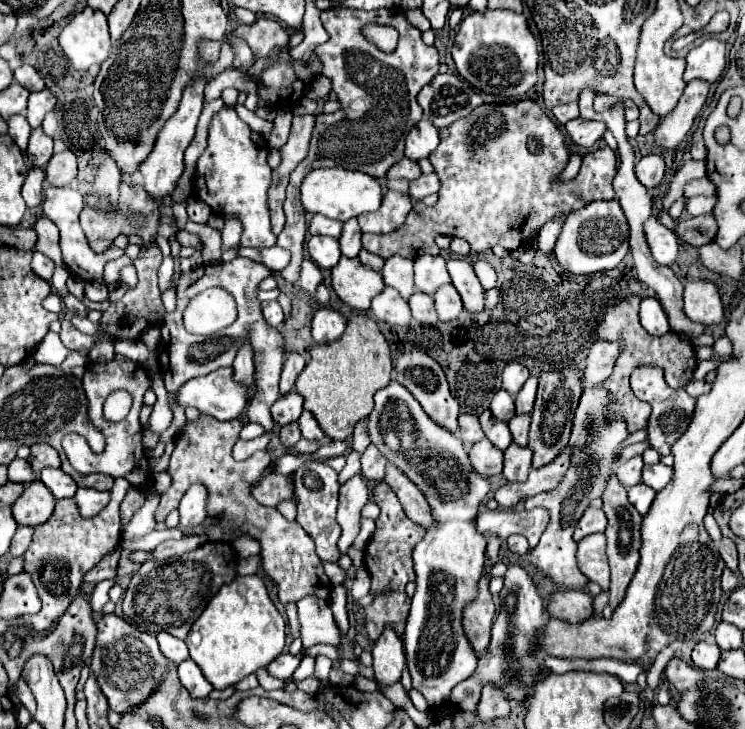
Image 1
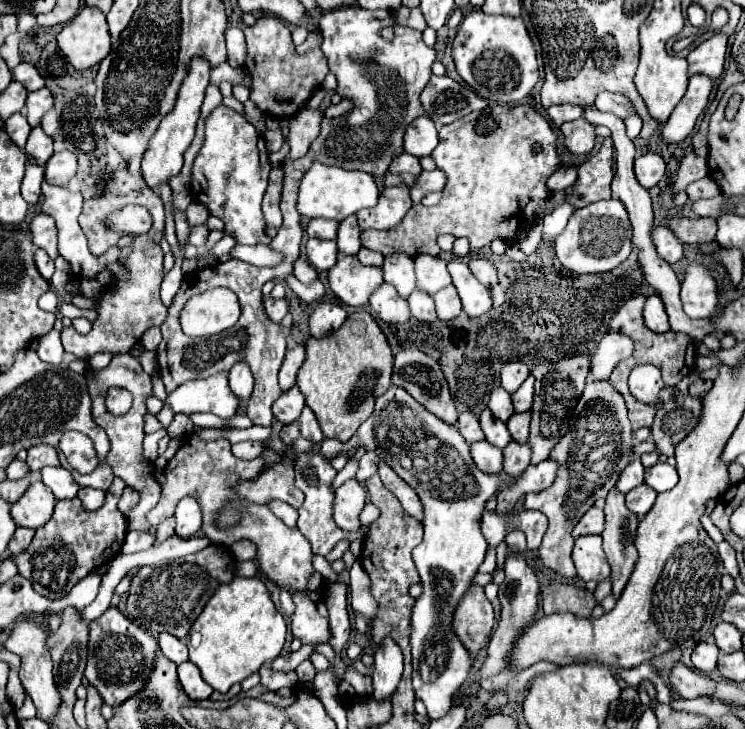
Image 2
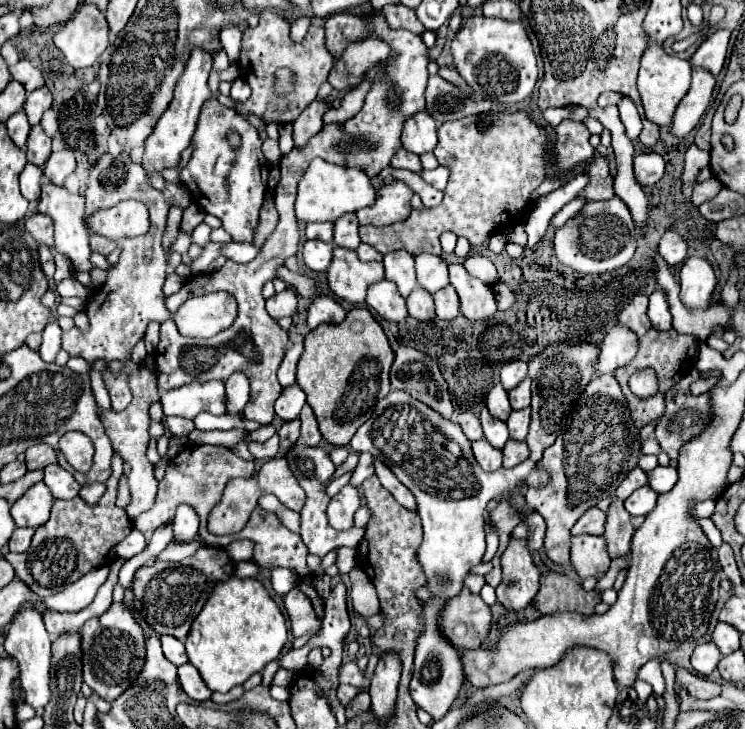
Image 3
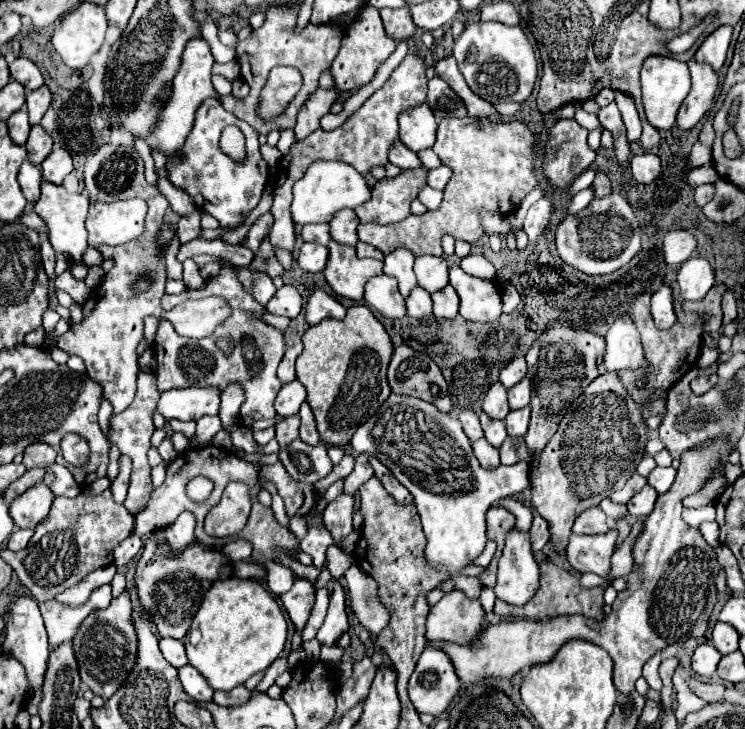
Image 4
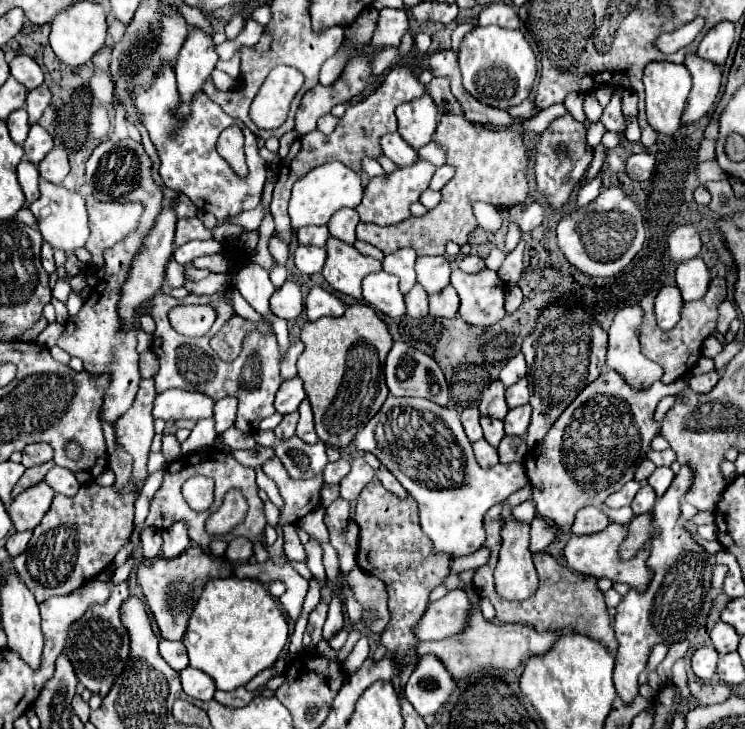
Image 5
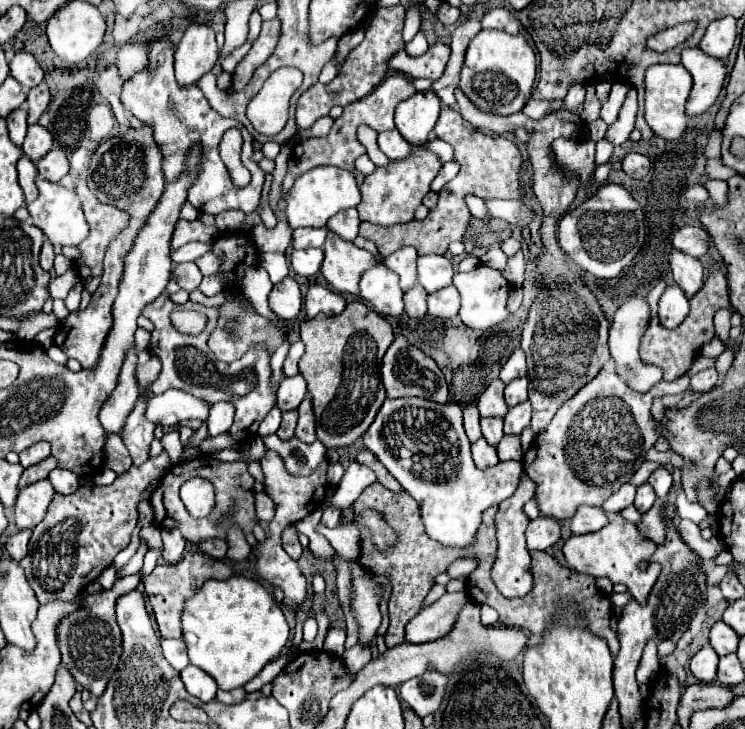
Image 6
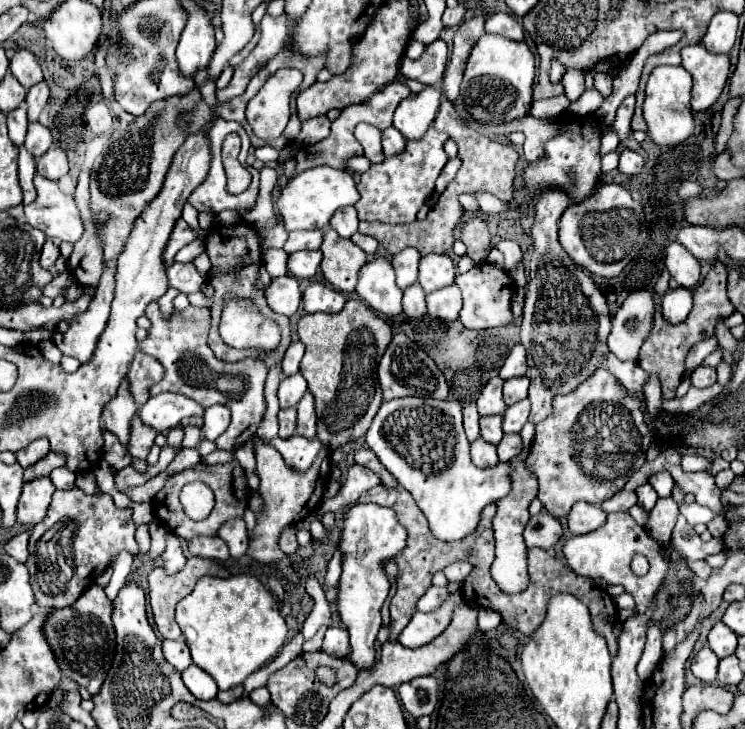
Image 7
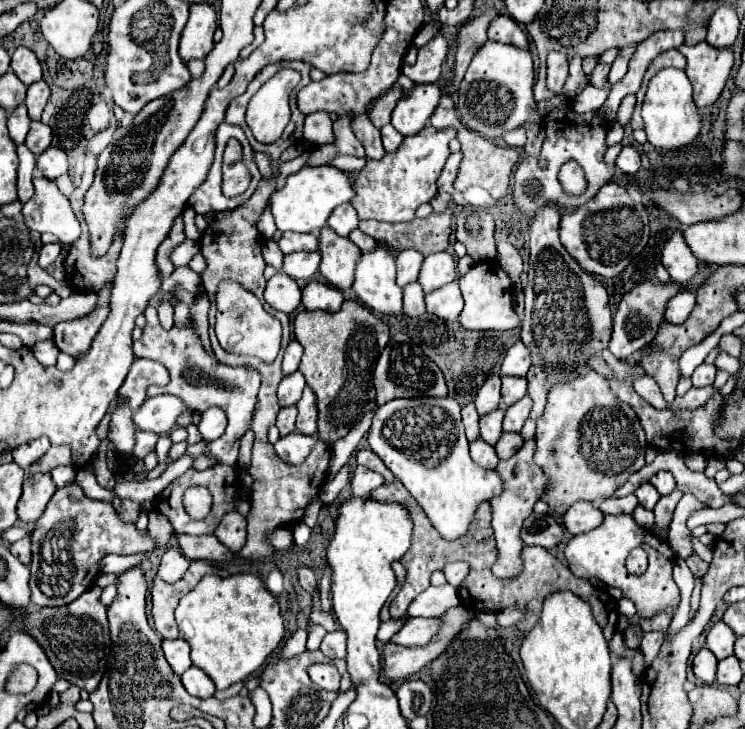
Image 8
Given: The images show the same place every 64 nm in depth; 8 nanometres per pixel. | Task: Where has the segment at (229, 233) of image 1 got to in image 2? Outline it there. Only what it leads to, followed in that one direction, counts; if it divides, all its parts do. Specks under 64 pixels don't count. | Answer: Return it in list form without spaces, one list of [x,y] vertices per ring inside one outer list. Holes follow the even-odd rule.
[[[224,234],[224,238],[212,246],[212,250],[210,250],[210,258],[218,260],[222,254],[230,252],[230,248],[232,248],[234,244],[236,244],[236,242],[234,242],[234,238],[232,238],[230,234]]]

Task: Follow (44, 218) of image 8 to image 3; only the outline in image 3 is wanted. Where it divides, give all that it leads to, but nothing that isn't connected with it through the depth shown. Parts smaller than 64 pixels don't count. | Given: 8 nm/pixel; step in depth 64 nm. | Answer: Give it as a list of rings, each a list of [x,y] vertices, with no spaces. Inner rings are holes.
[[[48,180],[42,182],[42,196],[38,200],[38,212],[44,216],[50,216],[54,222],[54,250],[68,256],[76,270],[90,270],[90,244],[88,244],[88,230],[84,222],[84,196],[82,194],[70,194],[66,188],[56,186]]]

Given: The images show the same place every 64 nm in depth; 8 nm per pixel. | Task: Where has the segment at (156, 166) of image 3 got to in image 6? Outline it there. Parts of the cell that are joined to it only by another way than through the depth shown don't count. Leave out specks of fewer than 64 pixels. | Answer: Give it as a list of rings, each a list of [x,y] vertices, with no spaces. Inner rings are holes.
[[[190,22],[176,48],[176,80],[180,86],[196,84],[198,78],[218,62],[214,30],[200,22]]]

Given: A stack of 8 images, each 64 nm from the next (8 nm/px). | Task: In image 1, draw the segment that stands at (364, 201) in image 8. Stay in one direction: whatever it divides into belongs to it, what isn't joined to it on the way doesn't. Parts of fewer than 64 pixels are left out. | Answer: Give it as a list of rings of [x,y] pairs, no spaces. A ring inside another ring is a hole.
[[[388,190],[384,194],[384,202],[380,204],[380,210],[376,210],[372,214],[360,214],[358,222],[360,222],[362,232],[386,234],[404,224],[410,208],[412,208],[412,202],[410,202],[408,194]]]

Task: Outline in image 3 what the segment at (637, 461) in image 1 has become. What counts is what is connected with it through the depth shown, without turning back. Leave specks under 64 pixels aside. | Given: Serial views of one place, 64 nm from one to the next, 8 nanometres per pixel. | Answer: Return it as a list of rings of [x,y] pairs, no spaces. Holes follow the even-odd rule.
[[[634,468],[634,470],[624,478],[624,482],[620,484],[620,488],[616,490],[616,498],[626,500],[634,490],[638,490],[638,488],[642,488],[642,486],[646,486],[646,484],[648,484],[648,476],[646,476],[640,468]]]

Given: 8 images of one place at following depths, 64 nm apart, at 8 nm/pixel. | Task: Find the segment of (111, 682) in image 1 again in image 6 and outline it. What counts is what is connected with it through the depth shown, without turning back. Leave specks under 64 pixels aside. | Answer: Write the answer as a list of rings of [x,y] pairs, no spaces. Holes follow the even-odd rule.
[[[152,548],[149,550],[148,554],[144,556],[142,570],[138,574],[124,576],[118,584],[114,584],[112,590],[100,590],[100,594],[86,594],[80,610],[68,614],[68,618],[62,618],[60,626],[56,628],[62,664],[72,674],[72,678],[78,684],[82,684],[86,690],[90,690],[94,696],[102,696],[102,692],[120,660],[120,628],[116,624],[116,616],[114,616],[116,598],[120,594],[136,588],[144,574],[150,574],[150,570],[156,566],[161,552],[162,549]]]

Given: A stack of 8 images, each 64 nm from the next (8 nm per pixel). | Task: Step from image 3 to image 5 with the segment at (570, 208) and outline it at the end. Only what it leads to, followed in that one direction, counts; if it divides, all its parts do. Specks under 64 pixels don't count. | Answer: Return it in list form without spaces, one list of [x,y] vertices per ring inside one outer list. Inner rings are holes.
[[[598,174],[594,180],[590,180],[586,186],[580,188],[580,192],[578,192],[578,206],[586,206],[588,202],[592,202],[598,196],[600,188],[602,188],[602,174]]]

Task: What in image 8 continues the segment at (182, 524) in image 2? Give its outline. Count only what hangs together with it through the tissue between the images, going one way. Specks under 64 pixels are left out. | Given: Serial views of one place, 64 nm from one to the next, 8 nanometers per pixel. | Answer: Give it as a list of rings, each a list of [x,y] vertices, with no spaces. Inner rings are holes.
[[[168,548],[162,556],[160,568],[158,568],[158,578],[164,578],[164,582],[178,582],[190,566],[190,560],[180,554],[178,548]]]

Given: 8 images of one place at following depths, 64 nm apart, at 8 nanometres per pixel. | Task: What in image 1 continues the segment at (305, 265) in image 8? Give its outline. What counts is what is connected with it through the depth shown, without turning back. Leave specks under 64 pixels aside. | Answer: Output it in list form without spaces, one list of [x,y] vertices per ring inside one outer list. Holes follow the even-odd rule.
[[[312,236],[308,240],[308,252],[320,268],[334,268],[342,256],[338,240],[330,236]]]

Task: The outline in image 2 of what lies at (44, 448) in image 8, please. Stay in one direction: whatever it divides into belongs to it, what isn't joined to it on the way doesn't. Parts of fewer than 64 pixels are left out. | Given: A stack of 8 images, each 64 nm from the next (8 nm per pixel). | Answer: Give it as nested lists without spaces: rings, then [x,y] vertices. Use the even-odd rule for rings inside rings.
[[[48,444],[32,446],[32,448],[28,450],[26,464],[30,466],[30,470],[42,470],[44,466],[60,466],[56,450],[54,450],[52,446],[48,446]]]

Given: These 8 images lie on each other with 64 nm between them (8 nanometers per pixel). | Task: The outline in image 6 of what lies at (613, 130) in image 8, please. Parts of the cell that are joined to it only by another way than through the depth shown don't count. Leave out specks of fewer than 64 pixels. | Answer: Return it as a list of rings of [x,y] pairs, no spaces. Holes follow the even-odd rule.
[[[602,138],[602,140],[596,144],[596,162],[598,162],[598,166],[604,164],[604,162],[612,156],[612,152],[614,152],[614,144],[612,144],[610,140]]]

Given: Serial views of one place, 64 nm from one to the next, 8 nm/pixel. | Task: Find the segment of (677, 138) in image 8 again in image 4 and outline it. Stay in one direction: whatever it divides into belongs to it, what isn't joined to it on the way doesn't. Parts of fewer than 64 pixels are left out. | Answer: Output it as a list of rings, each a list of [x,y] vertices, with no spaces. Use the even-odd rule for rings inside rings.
[[[652,56],[644,62],[640,82],[642,82],[642,100],[644,100],[644,110],[646,110],[648,122],[652,126],[656,126],[658,130],[670,130],[676,124],[676,114],[678,114],[680,104],[684,102],[684,98],[690,92],[688,66],[674,58]]]

